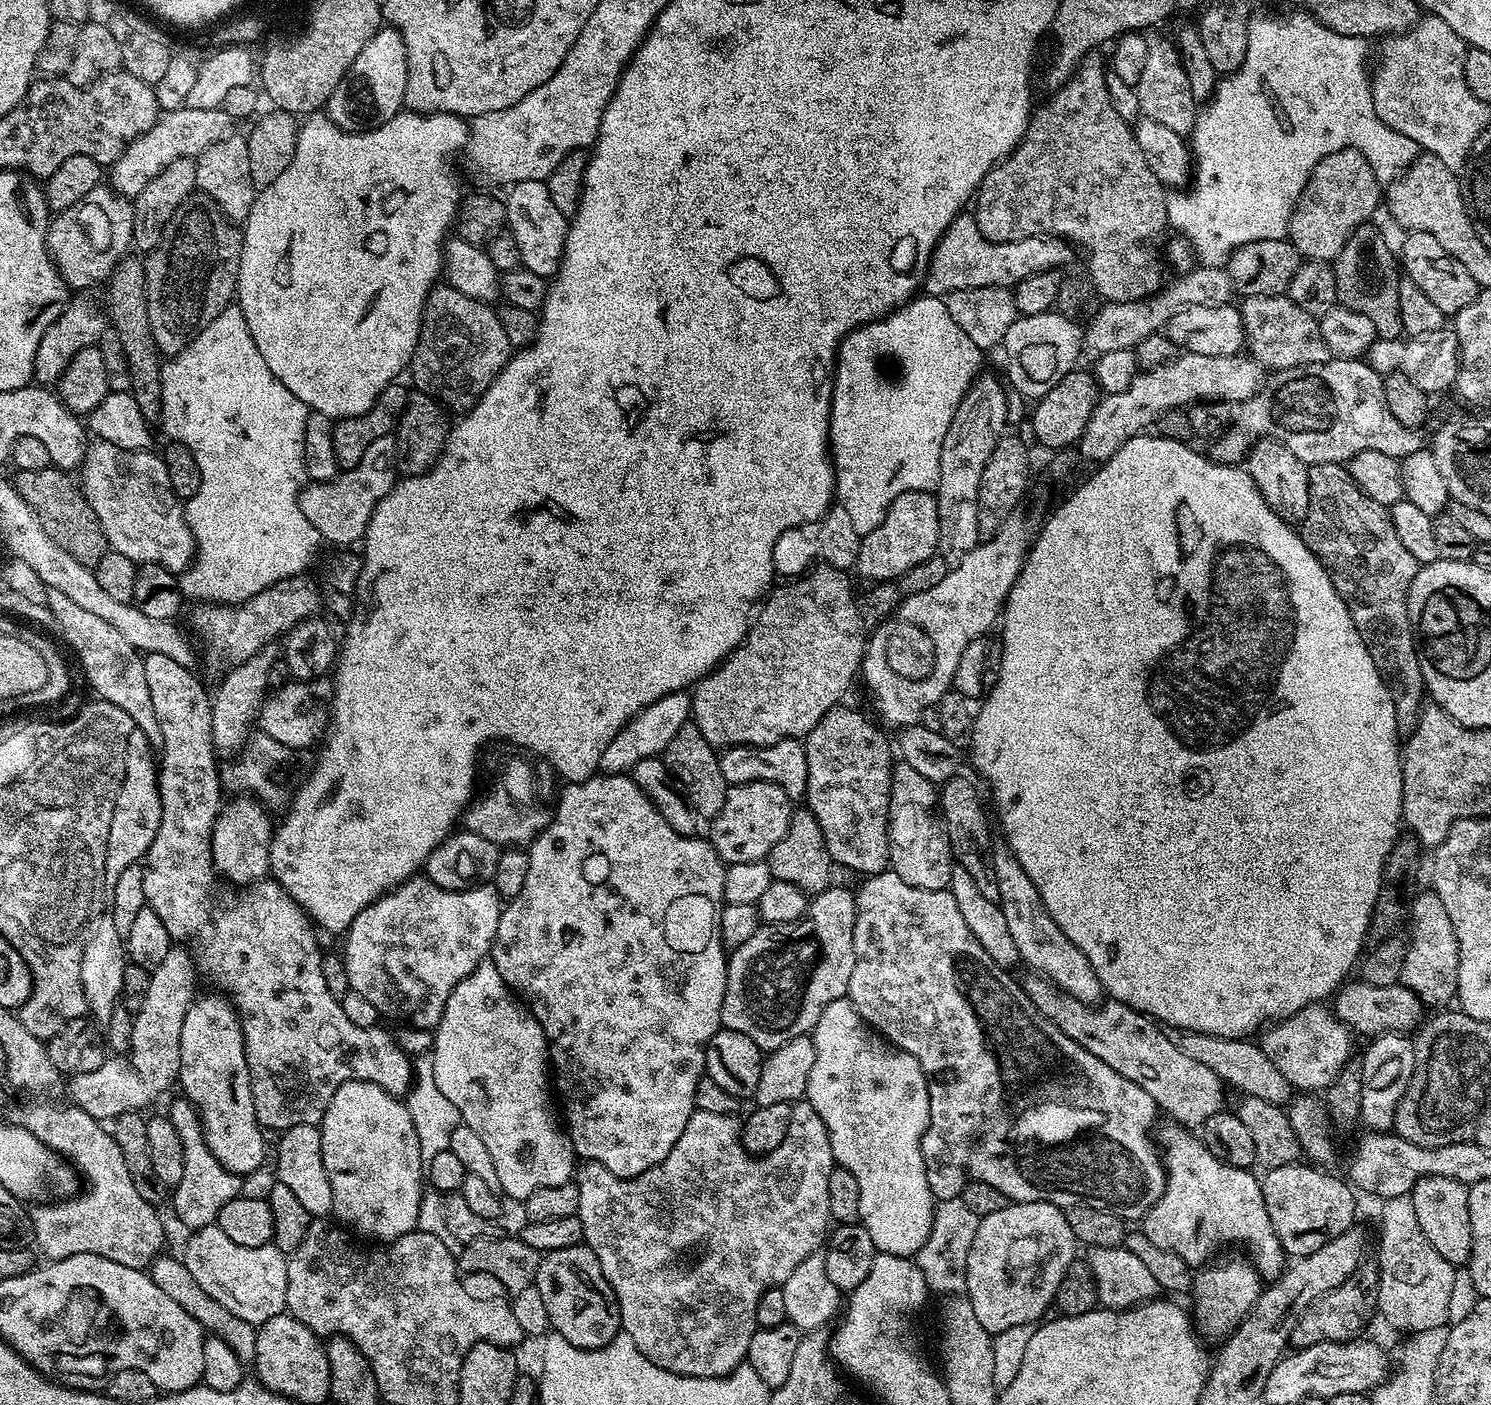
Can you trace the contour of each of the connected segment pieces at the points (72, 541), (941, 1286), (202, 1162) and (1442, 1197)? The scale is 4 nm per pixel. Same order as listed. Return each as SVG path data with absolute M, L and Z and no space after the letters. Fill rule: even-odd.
M53 466L16 472L14 483L30 510L34 510L36 517L44 523L46 534L50 534L50 538L70 554L70 558L78 558L78 562L95 569L97 562L110 550L108 540L79 483L68 476L71 475L65 469Z
M958 1198L941 1200L936 1204L930 1238L926 1238L922 1250L918 1250L914 1257L933 1293L942 1292L946 1298L960 1298L967 1293L966 1258L970 1254L970 1242L974 1242L974 1234L978 1234L979 1225L980 1217Z
M177 1098L166 1109L166 1115L170 1122L174 1122L174 1130L178 1130L178 1138L182 1138L182 1158L184 1158L182 1182L178 1182L178 1186L171 1193L176 1216L188 1227L188 1230L205 1228L207 1224L215 1224L218 1210L222 1210L226 1202L240 1195L241 1177L226 1170L226 1166L222 1166L222 1162L214 1158L210 1146L206 1146L200 1112L190 1101Z
M1427 1176L1412 1187L1410 1197L1418 1226L1421 1227L1421 1232L1425 1235L1430 1246L1446 1262L1455 1266L1467 1265L1472 1253L1468 1185L1458 1182L1454 1178Z

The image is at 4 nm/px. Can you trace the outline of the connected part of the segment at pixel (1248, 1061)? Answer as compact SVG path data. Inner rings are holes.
M1179 1030L1171 1033L1174 1046L1186 1054L1186 1058L1194 1058L1194 1062L1202 1062L1209 1070L1214 1070L1218 1078L1223 1080L1229 1089L1237 1088L1237 1093L1253 1096L1254 1098L1266 1098L1270 1102L1284 1106L1293 1099L1294 1089L1286 1078L1282 1078L1278 1066L1266 1058L1259 1043L1251 1039L1227 1040L1201 1032L1181 1032Z

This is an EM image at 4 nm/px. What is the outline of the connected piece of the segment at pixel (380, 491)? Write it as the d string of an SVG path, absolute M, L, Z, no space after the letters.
M395 435L383 436L376 439L367 448L366 454L362 454L362 462L358 462L358 466L343 469L335 478L325 484L305 483L300 490L298 506L302 506L302 514L306 514L306 522L310 522L310 526L314 526L314 530L318 530L321 541L328 543L329 540L332 544L352 546L355 540L356 543L363 541L364 532L368 529L368 523L378 506L378 502L382 502L382 498L386 498L386 494L390 494L390 490L396 485L397 479L396 438Z

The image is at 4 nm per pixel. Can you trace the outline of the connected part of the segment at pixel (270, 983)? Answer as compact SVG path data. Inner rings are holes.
M147 654L144 656L144 665L146 666L146 686L150 686L150 702L154 702L154 714L158 718L158 727L162 729L162 747L158 750L158 771L160 774L160 805L162 806L162 818L158 826L158 834L154 834L154 842L150 842L150 850L144 855L142 867L142 890L146 890L145 905L162 918L162 926L173 938L180 936L189 936L192 939L190 951L193 961L201 973L208 972L208 976L213 980L215 987L223 995L232 1001L233 1008L240 1018L242 1034L244 1035L244 1049L246 1050L246 1062L250 1070L250 1082L252 1083L252 1093L254 1094L254 1110L258 1122L265 1129L277 1128L283 1130L302 1126L303 1124L319 1125L320 1120L326 1114L326 1106L330 1106L330 1098L334 1098L334 1090L351 1080L369 1080L382 1090L386 1090L391 1096L407 1097L409 1088L413 1083L413 1061L408 1053L404 1052L396 1045L393 1035L384 1029L384 1026L375 1028L363 1028L354 1026L350 1018L342 1010L340 1001L334 998L326 990L326 978L322 978L322 966L320 965L321 953L316 953L316 940L312 937L311 928L314 928L313 921L303 908L299 908L290 898L290 894L282 885L276 883L271 878L265 878L241 887L234 896L230 892L224 892L225 885L218 879L216 865L212 863L212 827L216 817L220 814L222 807L222 789L220 783L220 769L218 767L218 752L213 747L211 736L211 712L212 700L210 692L204 689L204 684L191 671L189 665L182 662L174 662L174 658L166 658L166 654Z

